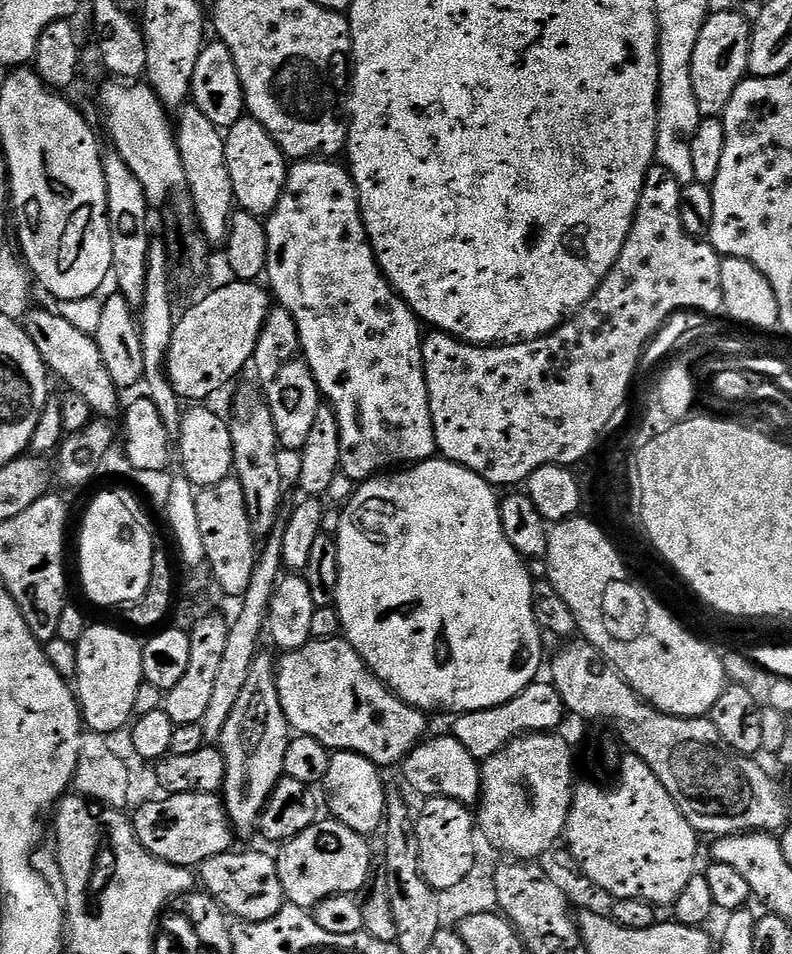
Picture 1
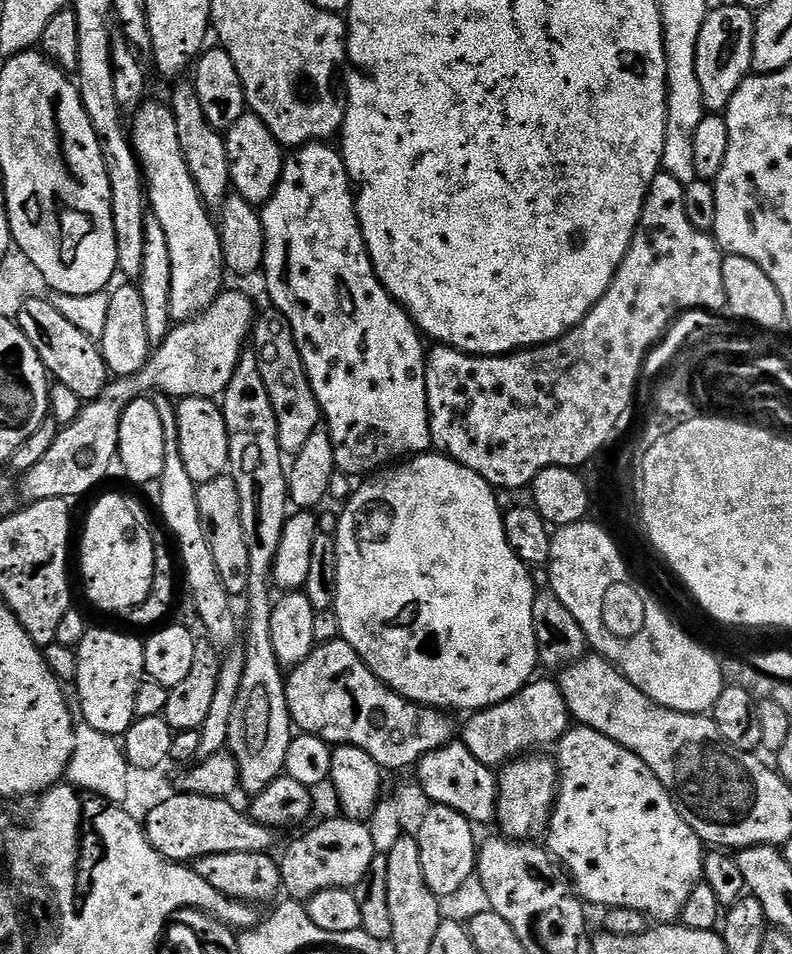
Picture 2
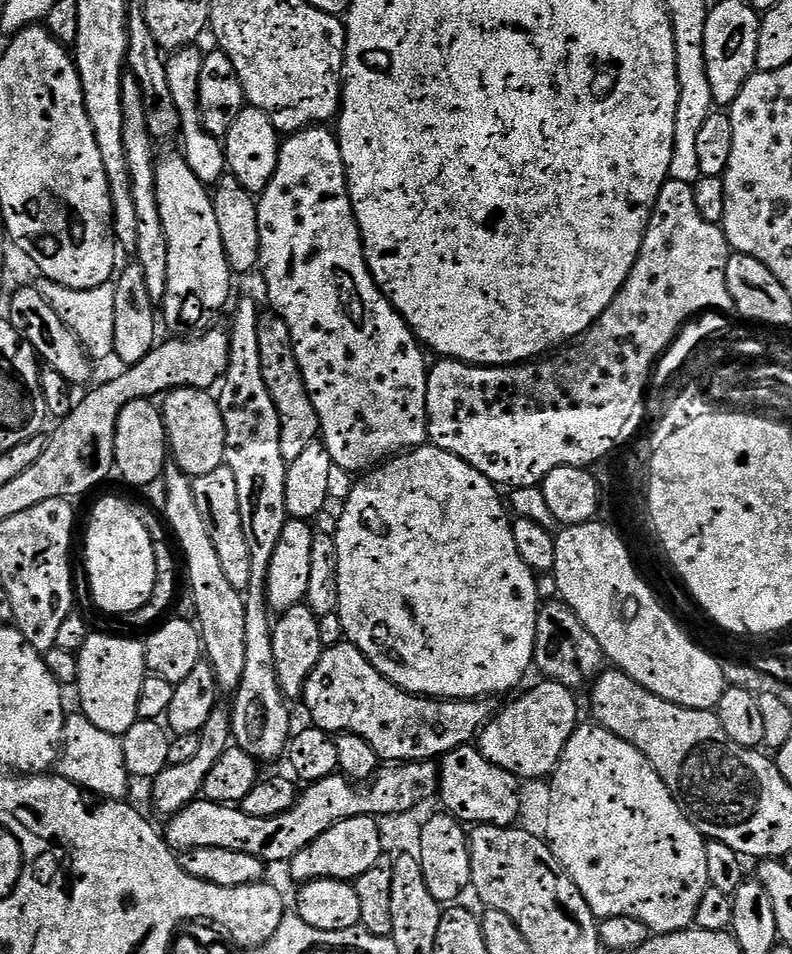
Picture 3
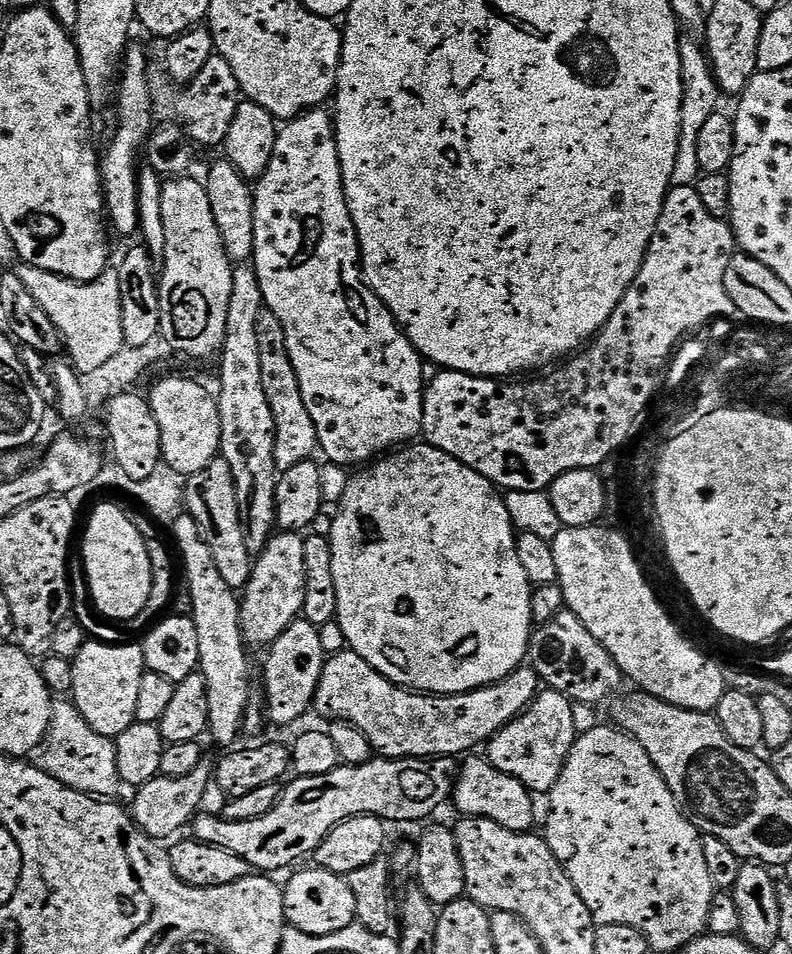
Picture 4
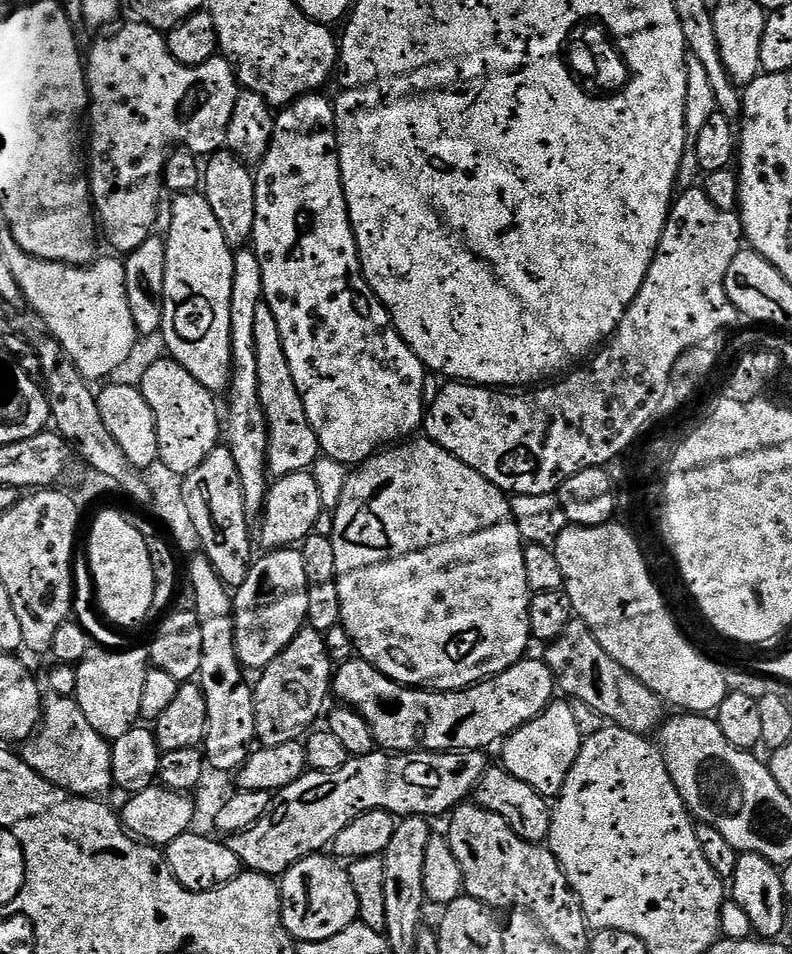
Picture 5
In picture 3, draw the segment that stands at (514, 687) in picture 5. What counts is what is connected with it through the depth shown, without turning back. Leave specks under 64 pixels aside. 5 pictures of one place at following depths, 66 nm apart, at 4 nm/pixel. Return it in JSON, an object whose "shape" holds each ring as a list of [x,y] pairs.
{"shape":[[[350,643],[336,644],[325,648],[318,666],[310,674],[304,687],[302,705],[315,727],[329,734],[347,734],[366,738],[374,746],[376,755],[384,762],[432,762],[443,758],[455,748],[471,745],[479,737],[481,728],[488,723],[490,711],[483,699],[441,700],[418,696],[390,683],[361,652]]]}

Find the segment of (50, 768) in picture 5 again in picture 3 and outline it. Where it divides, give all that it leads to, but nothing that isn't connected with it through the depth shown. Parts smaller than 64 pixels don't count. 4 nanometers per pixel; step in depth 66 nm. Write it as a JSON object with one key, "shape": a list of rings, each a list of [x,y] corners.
{"shape":[[[82,714],[75,715],[69,715],[66,720],[62,755],[58,760],[59,775],[66,777],[70,782],[74,782],[85,793],[97,792],[100,798],[105,801],[124,800],[129,795],[130,777],[126,770],[126,758],[122,754],[121,737],[106,734],[106,730],[98,730],[98,726],[94,726]]]}

